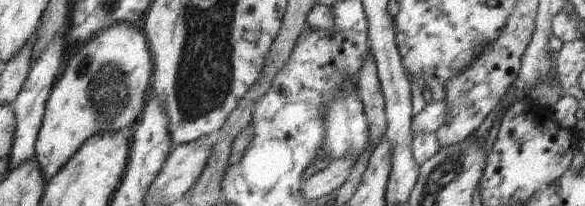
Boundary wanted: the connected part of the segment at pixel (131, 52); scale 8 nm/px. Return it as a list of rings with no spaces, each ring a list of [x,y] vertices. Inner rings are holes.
[[[125,22],[114,23],[107,29],[102,29],[88,43],[84,43],[84,46],[72,57],[66,57],[66,64],[60,80],[52,87],[35,146],[36,161],[40,163],[46,182],[58,174],[70,157],[80,149],[80,145],[94,133],[124,131],[133,123],[137,123],[146,106],[148,97],[146,91],[150,91],[150,83],[153,79],[153,58],[146,35],[140,25]]]

